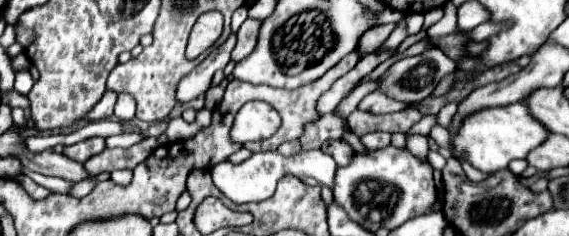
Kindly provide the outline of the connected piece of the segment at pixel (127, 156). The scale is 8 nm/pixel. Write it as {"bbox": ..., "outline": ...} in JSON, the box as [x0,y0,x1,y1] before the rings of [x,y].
{"bbox":[84,137,158,175],"outline":[[[148,137],[128,149],[104,149],[102,153],[86,161],[84,167],[90,169],[90,173],[94,175],[100,175],[102,171],[112,173],[116,169],[134,169],[138,163],[146,161],[156,147],[158,147],[156,137]]]}

